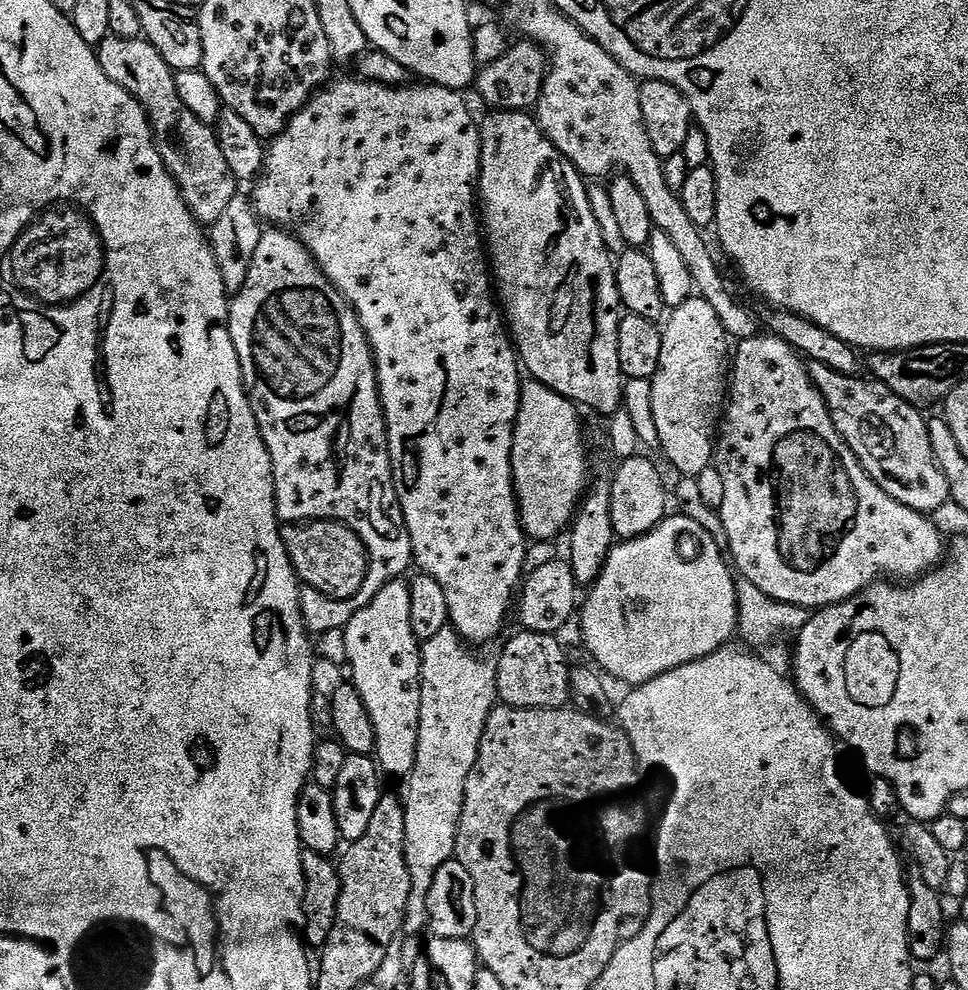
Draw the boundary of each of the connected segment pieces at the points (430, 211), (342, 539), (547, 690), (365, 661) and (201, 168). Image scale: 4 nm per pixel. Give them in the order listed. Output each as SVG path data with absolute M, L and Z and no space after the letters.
M363 78L356 80L340 80L329 83L320 89L311 100L305 104L304 108L293 116L284 131L271 141L264 157L264 170L255 185L256 196L254 195L254 207L257 216L261 221L270 223L272 226L279 226L281 229L290 230L292 235L312 253L312 259L315 260L317 268L327 276L330 283L343 294L344 299L352 305L356 311L356 316L368 336L368 345L373 350L380 348L392 348L392 376L388 372L381 371L378 376L380 386L380 406L384 410L384 425L388 428L388 453L392 463L392 485L396 487L396 500L400 504L400 509L404 515L404 521L410 534L412 543L412 555L414 564L421 573L433 576L442 590L446 594L446 603L449 607L449 621L451 627L472 646L484 646L488 644L504 628L504 619L508 616L508 607L513 607L514 597L522 584L522 577L525 575L524 555L528 552L529 541L526 539L524 528L520 523L520 510L516 501L515 486L512 483L512 436L515 430L516 415L519 413L520 389L522 385L522 365L517 357L516 349L506 331L505 321L502 319L501 309L498 307L497 297L494 295L494 280L490 275L490 260L486 255L486 244L482 239L482 224L478 219L478 185L480 182L480 124L478 120L472 117L472 112L468 109L468 104L463 100L461 93L454 88L437 88L435 86L420 86L424 88L412 88L413 86L388 87L382 84L369 83Z
M332 516L327 521L306 522L302 525L285 525L281 529L283 544L286 546L287 556L295 571L297 579L305 586L326 596L328 600L355 601L358 593L368 592L368 576L372 576L372 548L368 548L368 540L348 524L348 520L340 520L340 516Z
M547 632L520 633L504 648L496 665L496 695L501 705L510 708L563 708L569 703L570 663L555 635Z
M397 578L392 580L386 586L382 586L382 590L378 590L378 594L374 594L374 598L366 606L356 608L352 615L347 617L346 627L343 629L346 642L346 654L348 655L347 663L352 666L351 683L356 686L356 693L362 698L362 702L368 711L368 717L372 723L372 733L376 736L376 746L374 749L374 759L383 775L400 776L407 778L412 773L412 767L416 761L416 751L418 750L418 722L420 721L420 654L422 651L422 643L418 637L414 636L413 627L410 624L410 600L411 590L409 585L403 579Z
M109 34L98 45L98 55L106 78L118 82L118 86L130 93L148 115L160 157L176 179L182 198L197 224L216 224L238 195L238 182L230 170L230 162L226 162L226 154L222 154L217 129L194 118L186 102L178 98L176 72L163 60L157 45L144 38L127 40Z

